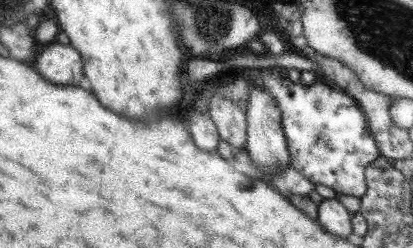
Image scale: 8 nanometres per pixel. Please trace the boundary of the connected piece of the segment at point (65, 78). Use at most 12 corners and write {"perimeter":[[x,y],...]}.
{"perimeter":[[55,41],[35,60],[52,84],[79,86],[81,55]]}

